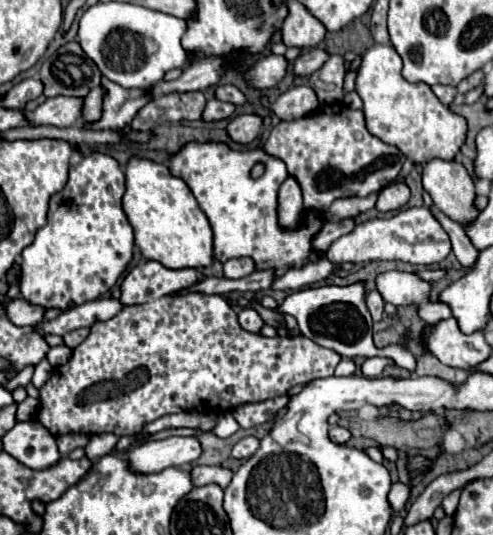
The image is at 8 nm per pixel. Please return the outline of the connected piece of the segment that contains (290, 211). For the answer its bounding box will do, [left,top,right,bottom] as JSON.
[279,176,303,228]

